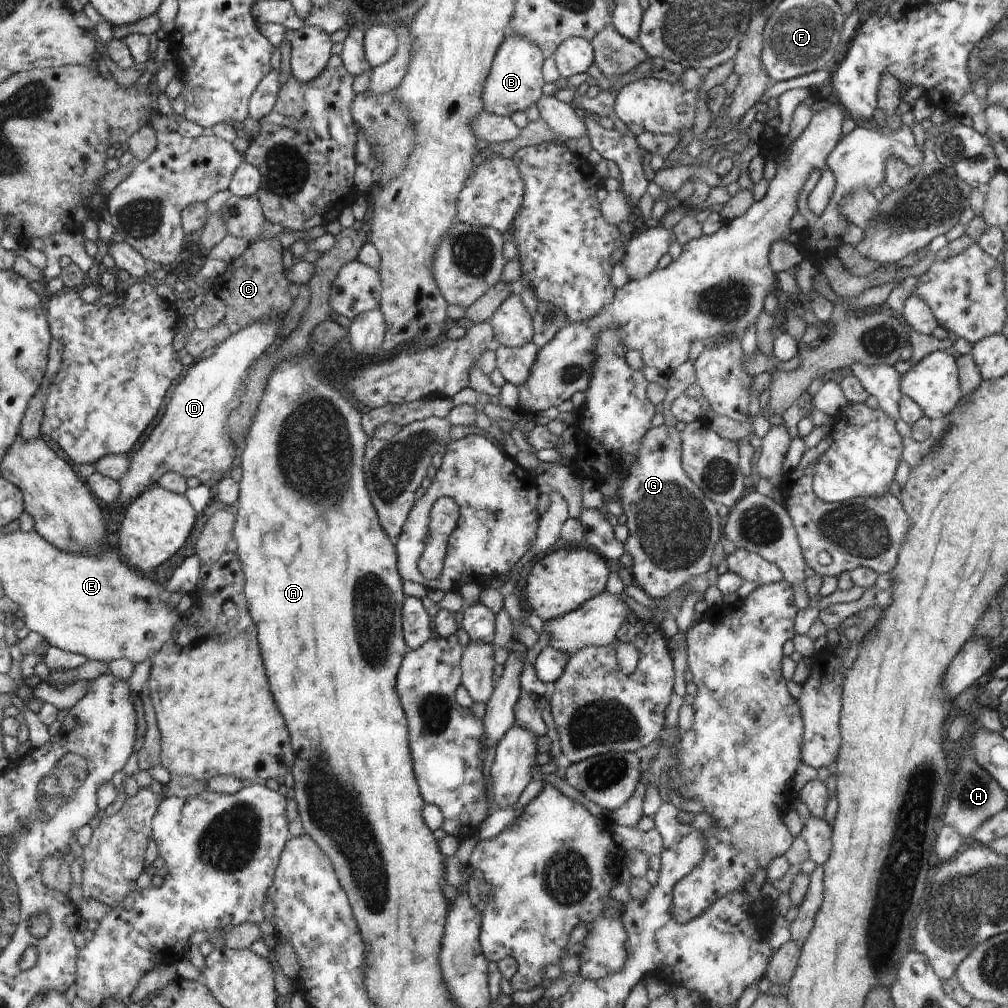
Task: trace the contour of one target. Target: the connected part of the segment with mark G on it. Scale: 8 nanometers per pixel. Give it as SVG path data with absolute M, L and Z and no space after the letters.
M658 426L644 434L640 440L642 448L638 452L634 468L624 478L620 486L620 504L628 519L630 536L624 543L626 554L632 558L633 581L652 599L666 598L678 586L686 584L694 576L706 575L711 568L714 547L723 538L724 519L718 515L720 506L706 497L706 494L686 476L682 468L681 432L675 426Z

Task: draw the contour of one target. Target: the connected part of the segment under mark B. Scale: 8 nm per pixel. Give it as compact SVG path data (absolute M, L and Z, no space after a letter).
M506 36L484 82L482 104L486 113L510 117L515 112L525 111L532 104L536 104L538 98L543 95L542 87L546 84L542 72L545 60L538 44L526 40L524 36Z

